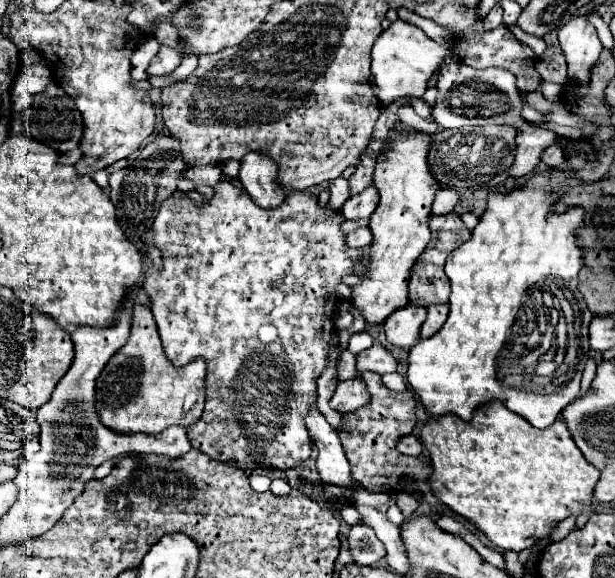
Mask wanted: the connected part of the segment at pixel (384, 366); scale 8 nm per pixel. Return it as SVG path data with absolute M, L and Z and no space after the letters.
M374 341L374 345L362 353L356 355L358 361L358 373L364 371L376 371L380 375L384 373L392 373L398 367L398 359L392 355L392 351L388 351L386 347L382 347L380 341Z

